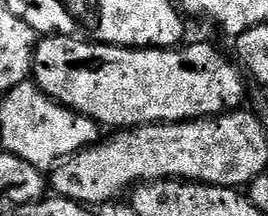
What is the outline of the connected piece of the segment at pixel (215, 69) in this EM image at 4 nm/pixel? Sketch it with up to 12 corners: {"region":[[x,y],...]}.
{"region":[[44,36],[32,76],[108,130],[239,109],[214,45]]}

